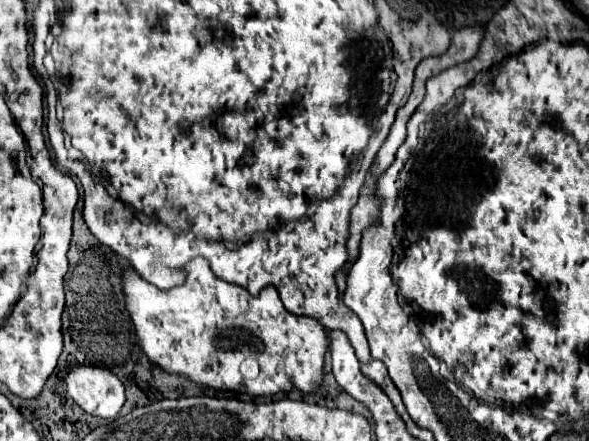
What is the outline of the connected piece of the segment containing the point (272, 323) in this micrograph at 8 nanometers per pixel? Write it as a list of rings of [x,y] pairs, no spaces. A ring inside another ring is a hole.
[[[197,257],[189,261],[183,267],[183,271],[187,273],[187,279],[183,285],[175,287],[175,291],[161,291],[155,285],[141,281],[141,277],[135,271],[125,269],[121,273],[125,289],[123,291],[125,309],[129,311],[131,321],[135,325],[137,345],[153,365],[159,365],[163,371],[171,375],[187,377],[189,381],[203,387],[211,387],[217,391],[232,391],[249,397],[267,397],[291,389],[299,389],[303,393],[315,393],[315,387],[319,387],[323,381],[325,353],[329,349],[329,333],[319,321],[289,313],[283,307],[275,287],[267,287],[257,297],[253,297],[249,295],[247,289],[219,279],[211,271],[207,259]],[[227,329],[243,329],[253,337],[259,337],[265,343],[265,353],[242,351],[238,347],[229,349],[219,347],[219,338]]]

